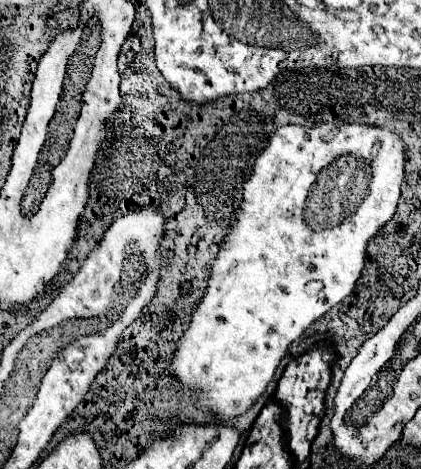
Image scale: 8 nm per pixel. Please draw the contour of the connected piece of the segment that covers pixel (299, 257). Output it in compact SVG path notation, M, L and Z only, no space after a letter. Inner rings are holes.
M321 123L315 127L283 125L275 131L275 135L271 135L269 145L255 159L253 177L245 183L245 193L243 193L241 211L237 215L237 223L233 225L229 235L225 237L225 245L219 251L219 255L215 257L207 293L205 293L201 305L193 311L189 329L181 337L179 347L177 347L171 367L169 367L169 373L177 375L183 385L187 385L189 389L193 389L197 393L199 405L203 407L201 413L175 413L175 417L179 417L179 421L183 419L183 421L197 421L197 423L213 423L213 421L229 423L233 417L239 417L241 413L245 413L259 399L259 395L265 391L265 387L273 379L273 373L275 373L279 361L285 357L287 347L313 321L317 321L333 305L337 305L339 301L343 301L347 295L353 293L355 281L359 279L363 263L365 263L367 241L381 229L381 225L385 225L393 217L393 213L397 209L397 201L401 195L401 183L405 177L403 165L405 165L405 145L401 143L401 137L397 137L393 131L383 129L383 127L371 127L371 125L359 125L359 123Z

